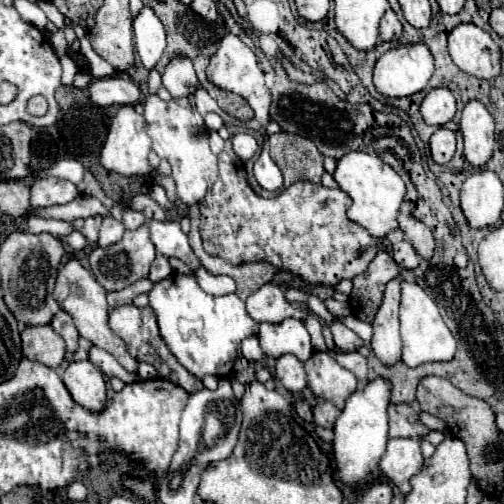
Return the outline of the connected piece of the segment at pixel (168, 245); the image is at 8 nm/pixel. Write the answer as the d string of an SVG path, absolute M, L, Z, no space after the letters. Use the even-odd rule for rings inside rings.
M150 220L148 228L150 228L150 236L152 236L152 242L154 242L158 254L164 254L168 258L170 256L180 258L182 262L188 264L190 270L200 268L200 262L194 256L190 244L188 244L188 238L180 230L178 222L172 222L172 220L166 220L166 222Z

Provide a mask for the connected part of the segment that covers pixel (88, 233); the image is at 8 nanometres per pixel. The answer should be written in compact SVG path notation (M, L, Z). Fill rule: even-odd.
M90 216L90 218L84 220L84 226L82 226L80 232L82 232L90 242L96 242L96 240L98 240L100 224L102 224L102 216Z

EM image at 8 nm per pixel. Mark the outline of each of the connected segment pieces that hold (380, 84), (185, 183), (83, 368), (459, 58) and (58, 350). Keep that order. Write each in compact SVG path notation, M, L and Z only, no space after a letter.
M406 44L388 50L374 68L374 86L390 98L412 96L428 84L434 72L434 58L424 44Z
M156 94L146 96L144 100L144 118L146 118L146 132L152 138L152 150L166 158L172 166L172 180L176 184L178 200L186 206L200 204L204 196L212 190L212 184L218 176L218 158L212 154L208 146L208 130L204 118L192 110L182 108L174 100L160 100Z
M90 360L70 362L62 374L62 382L76 404L86 410L100 412L106 406L106 380L100 368Z
M460 24L448 34L448 54L470 76L496 78L500 74L500 48L476 24Z
M50 324L26 326L22 330L22 352L28 360L58 368L64 360L64 340L52 330Z

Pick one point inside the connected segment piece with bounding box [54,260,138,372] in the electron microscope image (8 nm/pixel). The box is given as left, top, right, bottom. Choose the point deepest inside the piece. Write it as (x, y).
(77, 291)

